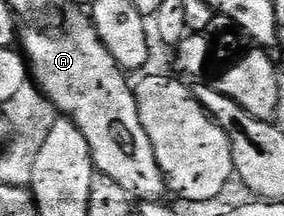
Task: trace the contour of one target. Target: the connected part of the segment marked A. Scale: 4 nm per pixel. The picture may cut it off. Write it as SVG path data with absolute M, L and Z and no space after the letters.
M73 16L68 21L63 35L50 35L47 31L27 31L23 35L22 32L21 51L27 60L29 75L35 86L55 106L60 116L71 119L85 135L89 149L92 151L96 172L113 177L113 181L124 187L125 193L129 193L132 200L162 200L168 194L169 188L167 180L161 173L161 165L157 165L149 133L145 133L145 125L141 125L132 80L127 80L130 78L119 68L117 61L113 61L109 49L105 49L90 18Z

